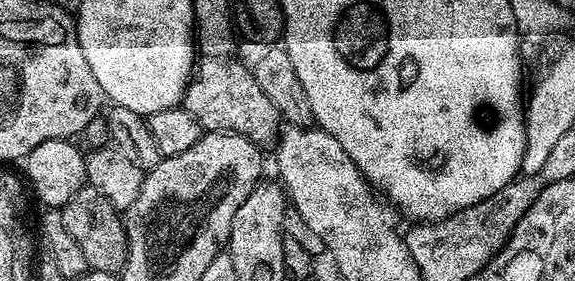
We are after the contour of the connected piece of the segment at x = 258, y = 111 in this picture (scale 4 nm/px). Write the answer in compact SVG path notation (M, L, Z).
M199 57L181 105L199 122L203 131L239 134L255 144L273 143L280 134L278 106L272 104L260 84L256 84L253 69L238 61Z

